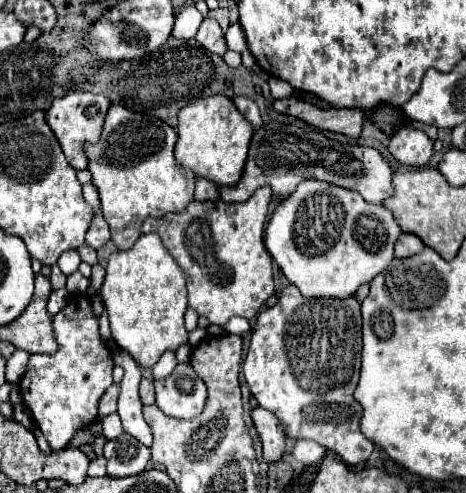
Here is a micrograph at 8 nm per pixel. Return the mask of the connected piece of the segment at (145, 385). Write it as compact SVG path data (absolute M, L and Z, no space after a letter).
M141 379L139 395L141 395L143 405L151 405L155 403L155 391L153 391L153 381L151 381L151 379Z

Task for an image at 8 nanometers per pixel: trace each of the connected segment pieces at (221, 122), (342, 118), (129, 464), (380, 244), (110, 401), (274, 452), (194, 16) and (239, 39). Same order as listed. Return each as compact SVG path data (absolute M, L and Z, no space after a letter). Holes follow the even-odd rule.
M211 95L199 101L185 105L179 111L179 127L177 127L177 145L175 145L175 159L179 165L191 169L197 177L209 179L223 185L235 185L241 179L249 141L253 135L251 123L237 111L233 101L225 95ZM223 111L229 111L225 117Z
M297 97L277 99L273 103L273 107L275 107L275 111L299 117L309 125L315 125L315 127L327 129L327 131L335 131L335 133L343 133L343 135L353 137L353 139L359 137L365 115L367 115L363 109L355 109L355 107L353 109L349 109L349 107L321 109L313 103L307 103L307 101L297 99Z
M123 433L119 439L105 443L105 459L109 477L139 475L151 459L151 449Z
M305 179L305 183L297 185L295 193L289 199L279 203L273 217L269 219L265 229L265 247L277 261L289 283L293 283L305 297L347 299L359 289L359 285L371 283L375 275L389 267L389 263L393 261L393 245L399 235L399 225L395 223L391 211L387 211L383 205L367 203L357 191L327 185L317 179Z
M113 383L99 401L99 417L117 411L117 397L119 397L119 383Z
M255 407L251 411L251 417L253 417L255 429L259 433L261 445L263 445L263 459L267 463L281 459L281 455L285 451L285 433L281 431L277 417L263 407Z
M191 5L191 7L183 7L175 19L175 27L173 27L173 35L177 39L191 39L195 37L199 25L203 21L203 15Z
M233 23L233 25L227 29L225 39L227 39L229 49L233 49L233 51L237 51L237 53L243 53L243 51L247 49L245 33L243 33L243 29L241 29L241 25L239 25L239 23Z

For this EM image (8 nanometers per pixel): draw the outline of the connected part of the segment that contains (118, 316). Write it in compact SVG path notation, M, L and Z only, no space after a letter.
M157 233L141 235L131 249L117 251L109 257L101 295L115 343L141 367L153 367L163 351L177 351L187 343L183 325L187 309L185 275L163 247Z

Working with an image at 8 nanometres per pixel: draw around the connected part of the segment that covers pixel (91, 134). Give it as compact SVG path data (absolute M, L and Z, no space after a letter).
M79 91L79 93L69 93L61 99L55 99L51 109L47 111L47 123L53 129L57 141L63 143L61 149L63 149L69 165L73 165L77 171L87 167L89 161L85 159L85 143L97 143L97 139L101 137L101 129L103 129L109 107L111 107L109 97Z

